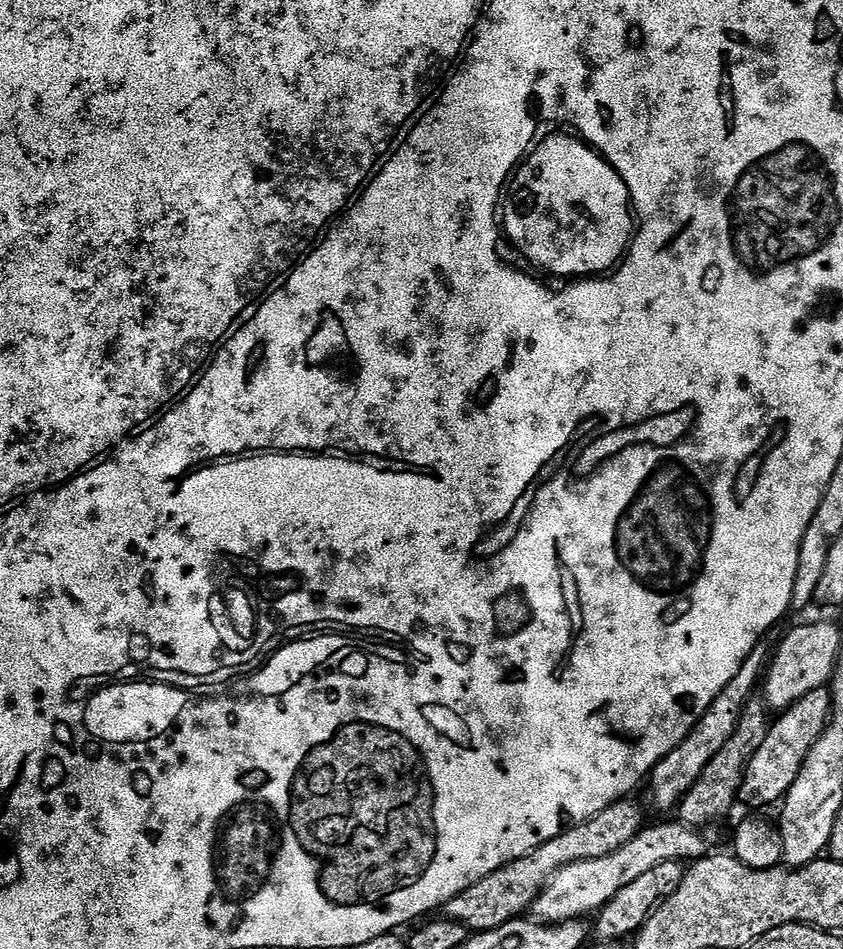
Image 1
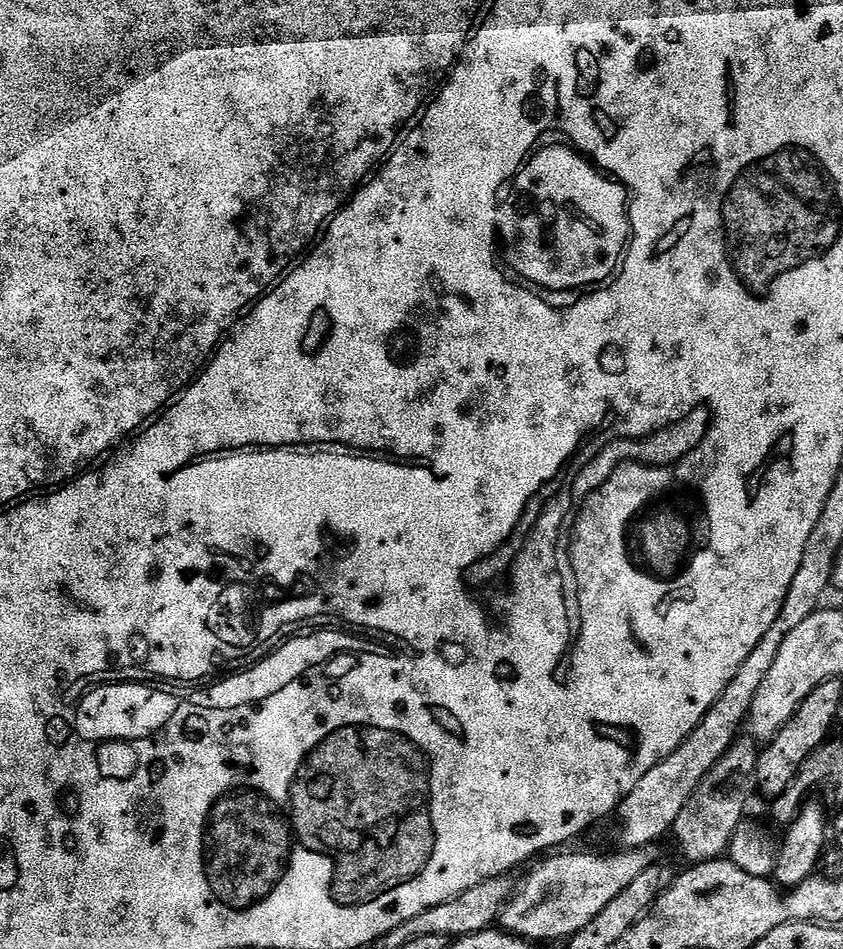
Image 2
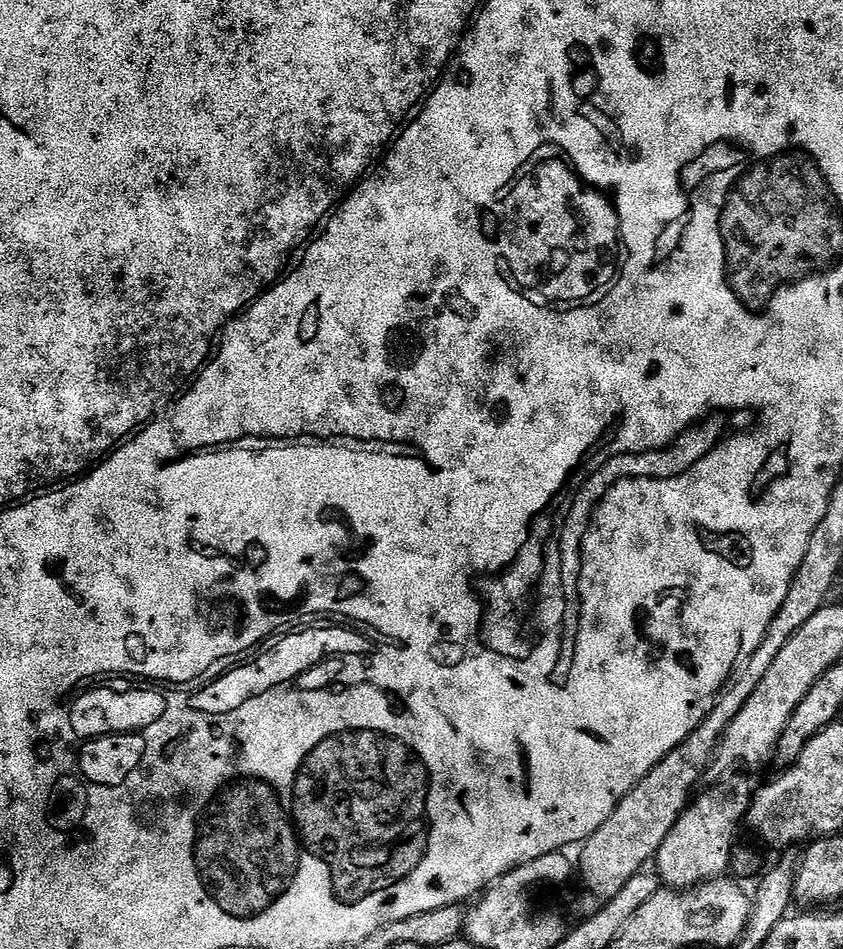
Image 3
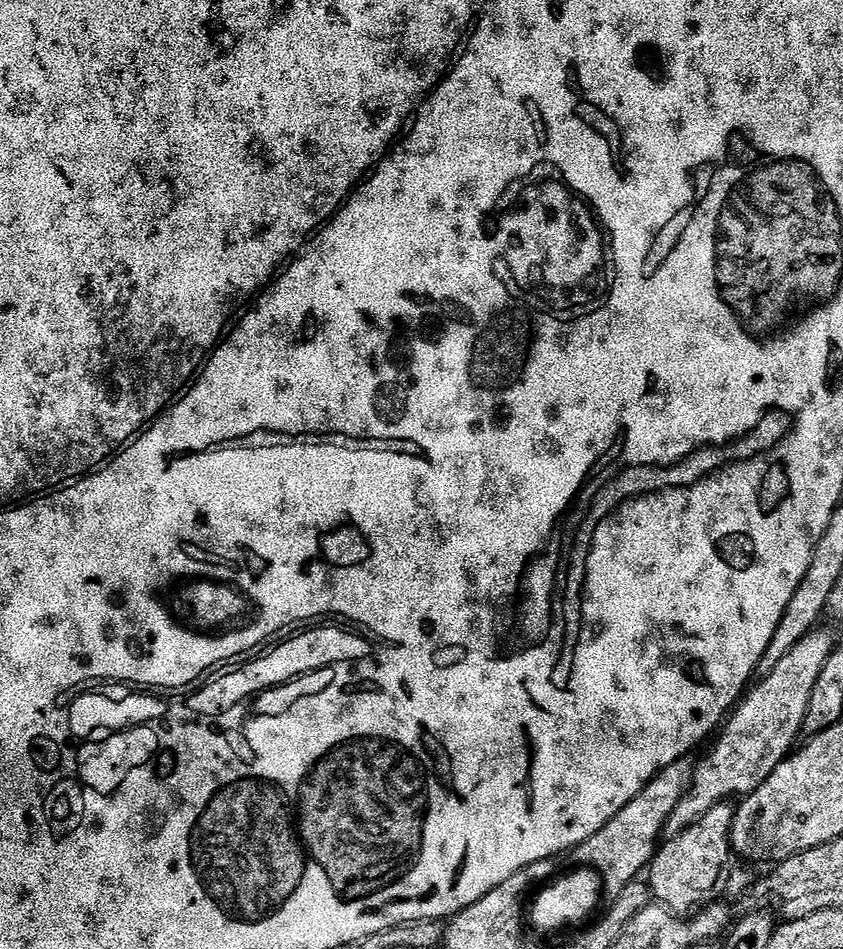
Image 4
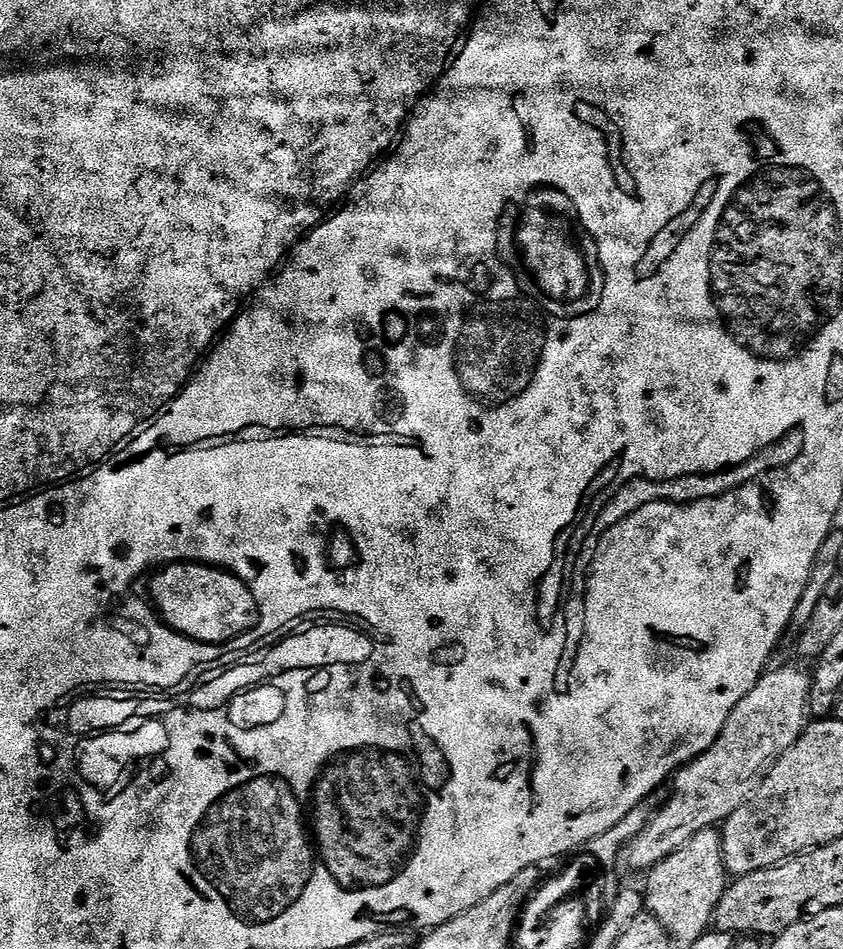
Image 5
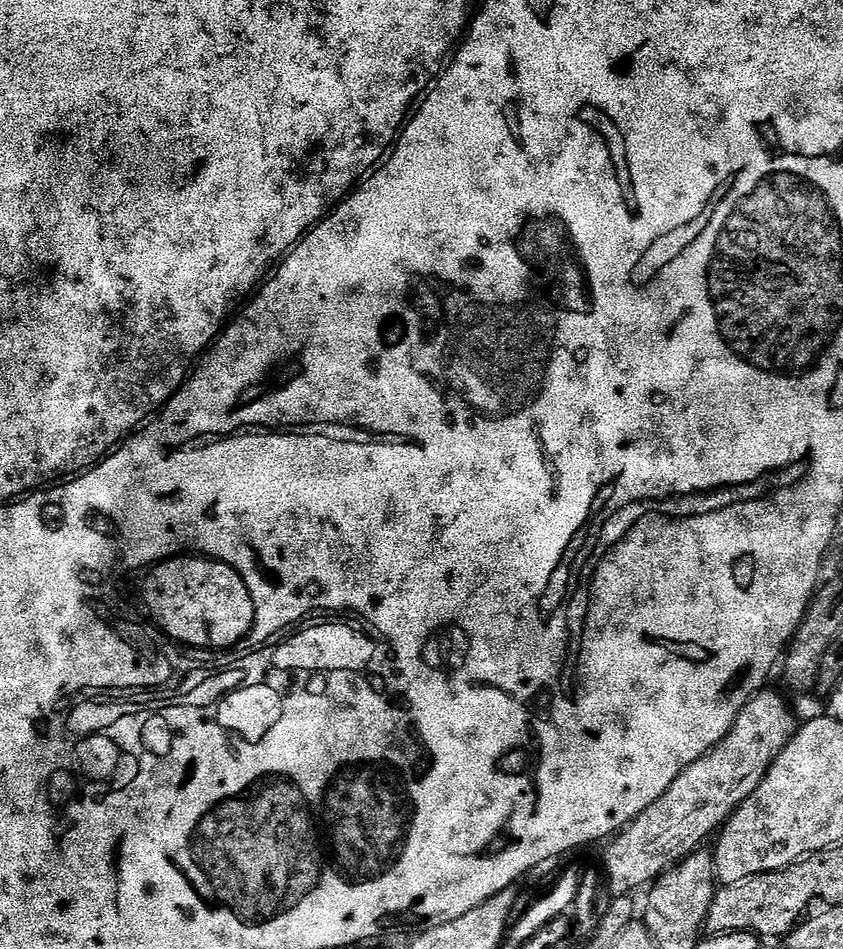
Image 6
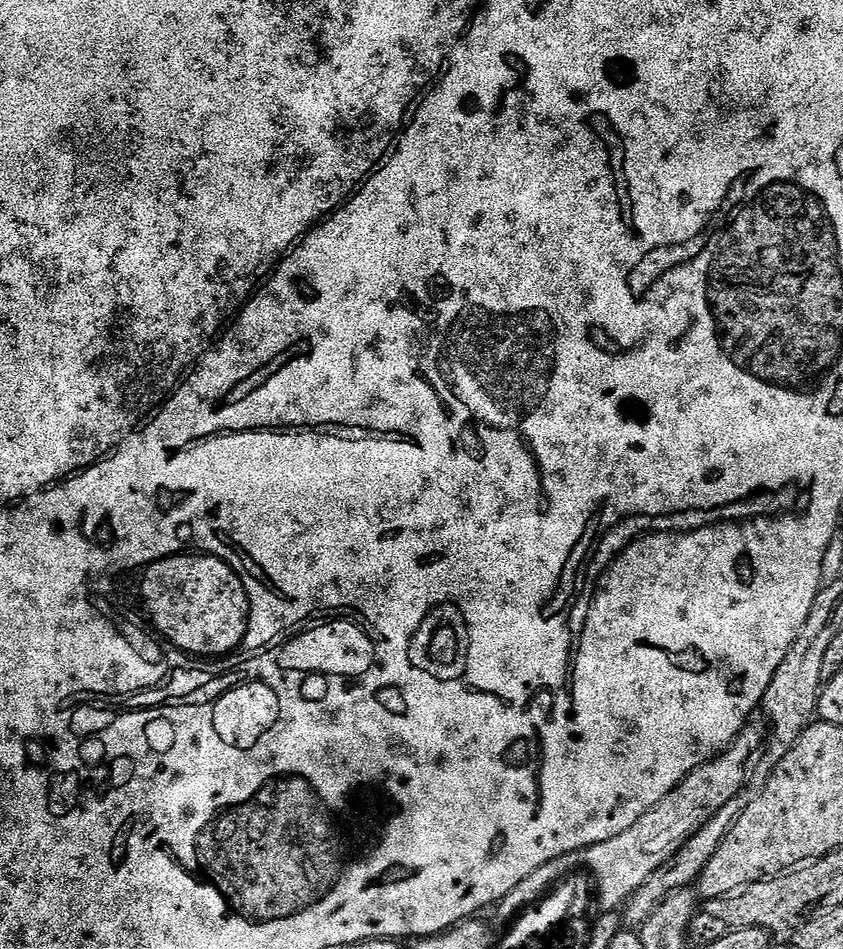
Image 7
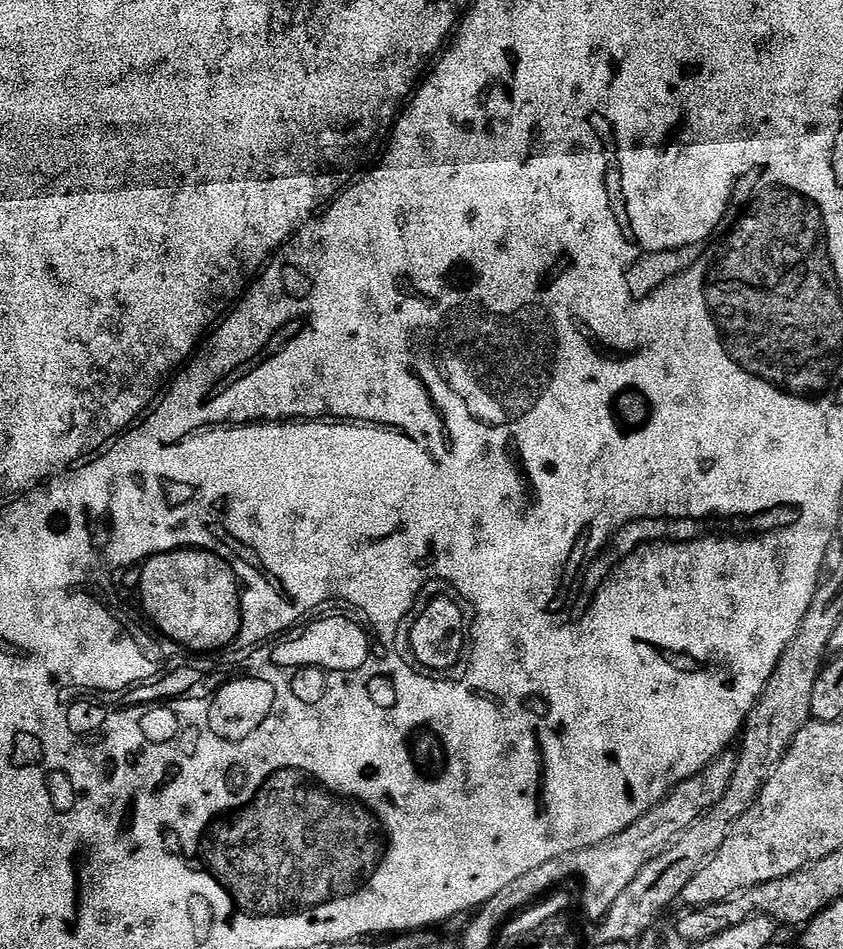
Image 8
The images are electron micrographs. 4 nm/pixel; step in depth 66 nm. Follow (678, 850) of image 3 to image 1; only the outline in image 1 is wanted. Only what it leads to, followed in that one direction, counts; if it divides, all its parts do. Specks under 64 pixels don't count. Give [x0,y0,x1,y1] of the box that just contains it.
[678,698,770,829]

